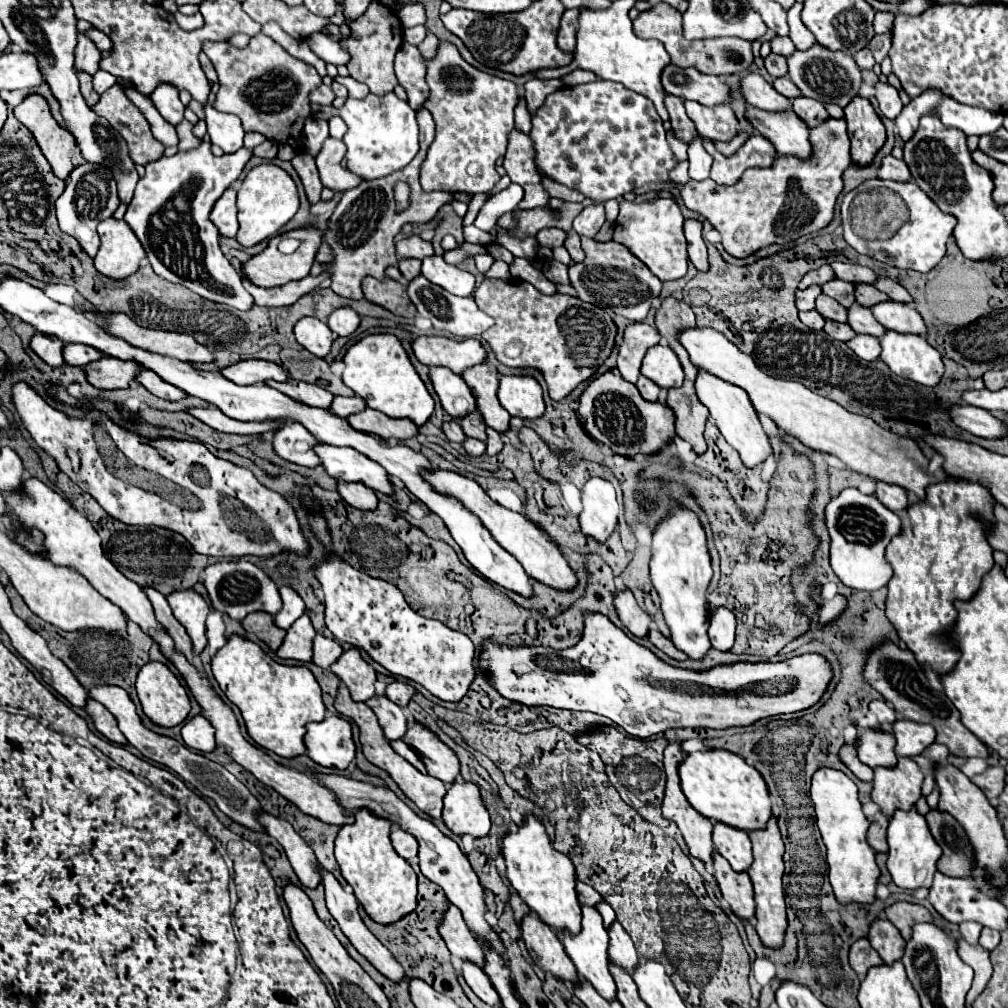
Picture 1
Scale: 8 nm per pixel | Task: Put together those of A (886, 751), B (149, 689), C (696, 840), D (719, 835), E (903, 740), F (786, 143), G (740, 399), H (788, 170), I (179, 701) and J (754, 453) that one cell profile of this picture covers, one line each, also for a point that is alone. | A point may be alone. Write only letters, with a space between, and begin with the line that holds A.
A
B I
C
D
E
F
G J
H

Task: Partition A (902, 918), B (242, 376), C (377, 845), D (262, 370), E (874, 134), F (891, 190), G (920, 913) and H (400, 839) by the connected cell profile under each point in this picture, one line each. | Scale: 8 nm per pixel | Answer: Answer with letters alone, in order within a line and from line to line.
A G
B D
C
E
F
H

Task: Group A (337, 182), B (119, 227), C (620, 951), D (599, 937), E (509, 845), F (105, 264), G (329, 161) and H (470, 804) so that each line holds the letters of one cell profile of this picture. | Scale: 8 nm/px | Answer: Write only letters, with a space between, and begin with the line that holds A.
A G
B F
C
D
E
H

